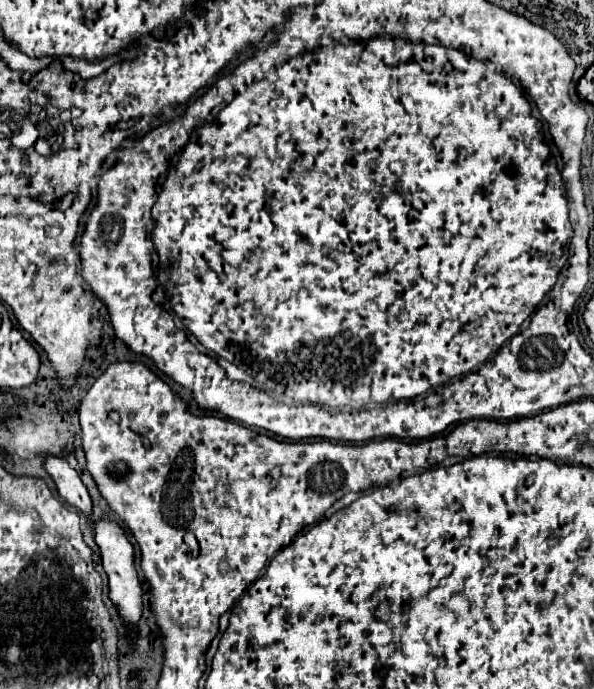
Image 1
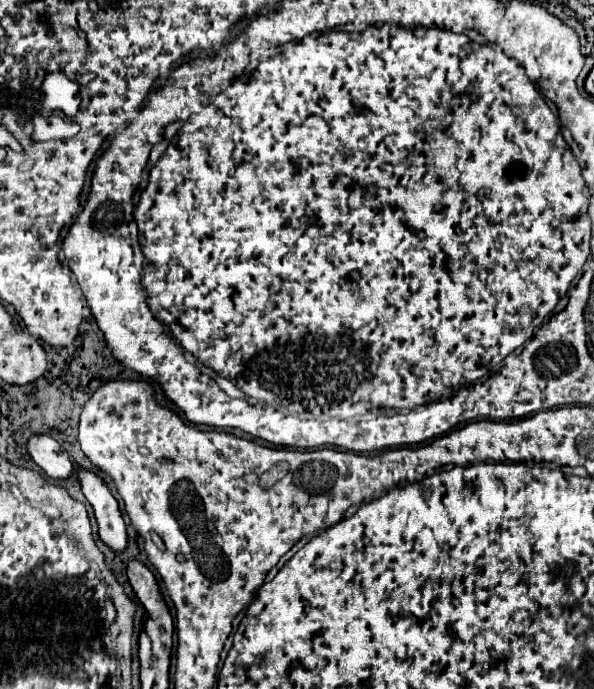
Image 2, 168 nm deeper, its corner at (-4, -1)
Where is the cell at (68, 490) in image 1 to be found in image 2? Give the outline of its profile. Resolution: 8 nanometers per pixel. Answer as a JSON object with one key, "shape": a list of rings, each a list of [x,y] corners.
{"shape":[[[38,435],[28,441],[28,453],[32,461],[52,479],[68,479],[74,471],[74,465],[68,453],[50,437]]]}

